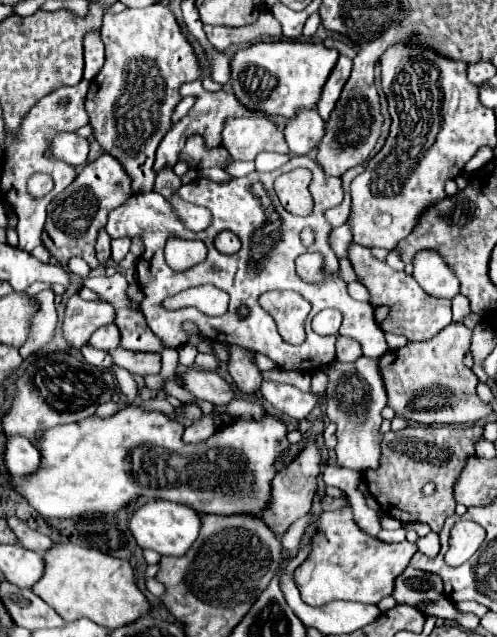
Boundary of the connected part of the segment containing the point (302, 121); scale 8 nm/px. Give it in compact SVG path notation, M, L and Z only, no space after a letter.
M302 110L284 128L290 152L298 156L306 156L310 150L318 148L324 132L326 132L326 120L322 120L322 116L316 110Z

